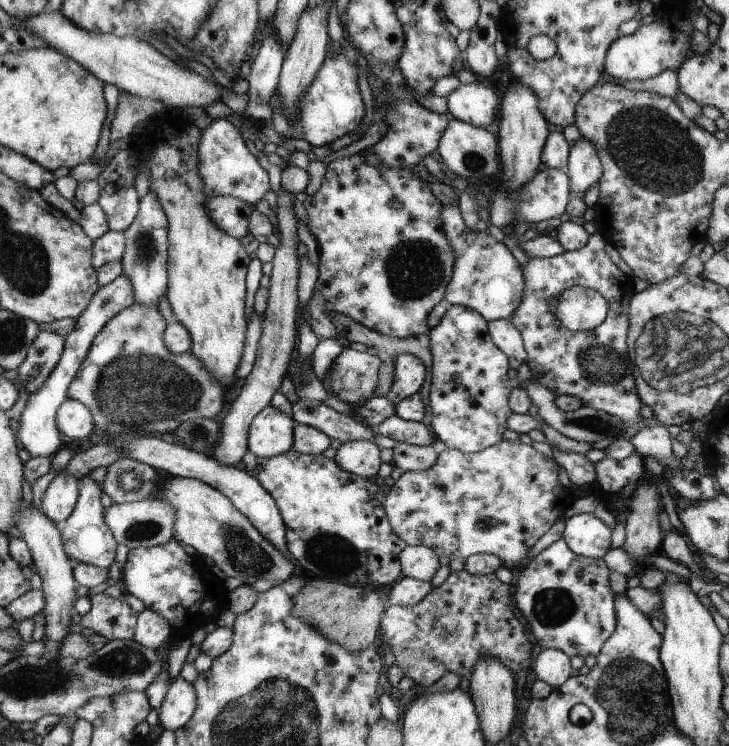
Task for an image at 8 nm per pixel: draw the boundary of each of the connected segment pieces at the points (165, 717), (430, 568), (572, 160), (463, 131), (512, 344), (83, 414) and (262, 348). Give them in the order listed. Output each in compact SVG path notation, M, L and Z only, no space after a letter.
M182 677L174 679L169 686L164 704L157 709L159 714L158 728L163 730L181 729L193 717L196 706L197 690Z
M406 545L399 557L402 561L403 576L417 581L430 583L441 566L437 552L430 547Z
M581 136L576 144L571 146L566 172L573 194L584 196L592 186L598 186L603 166L592 141Z
M450 118L448 129L438 145L438 154L443 158L448 168L469 182L484 180L484 176L490 176L498 168L498 143L494 134L490 134L488 129L476 128L470 123Z
M498 319L489 322L489 331L494 344L510 358L527 362L528 355L523 343L521 332L512 324L510 319Z
M70 399L57 410L57 426L63 437L83 440L90 436L95 422L89 407L77 400Z
M281 191L277 194L276 218L278 220L278 230L281 236L280 244L277 246L273 264L271 283L269 287L269 297L265 315L261 320L262 330L259 338L257 357L252 372L247 376L246 383L241 388L240 395L230 406L230 411L222 422L219 443L211 452L211 456L218 459L218 462L227 465L235 465L243 460L247 453L248 435L250 425L256 420L257 414L271 404L273 396L279 391L280 384L291 366L292 352L296 348L296 320L298 314L298 248L299 240L296 240L296 218L292 212L295 194Z

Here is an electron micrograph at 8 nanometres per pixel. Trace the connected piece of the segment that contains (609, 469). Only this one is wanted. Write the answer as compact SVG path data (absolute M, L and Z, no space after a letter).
M637 452L621 461L606 457L596 464L596 481L602 493L616 495L627 484L639 484L645 471L644 458Z

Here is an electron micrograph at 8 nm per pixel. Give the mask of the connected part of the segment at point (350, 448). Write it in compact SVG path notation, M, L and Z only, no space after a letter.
M370 441L341 443L333 458L346 472L354 473L365 479L372 479L382 462L380 448Z

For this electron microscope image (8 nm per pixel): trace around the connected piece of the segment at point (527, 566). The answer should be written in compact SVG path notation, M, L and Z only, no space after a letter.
M561 537L515 571L514 600L542 649L558 649L572 656L598 656L617 628L610 569L604 559L577 555Z

